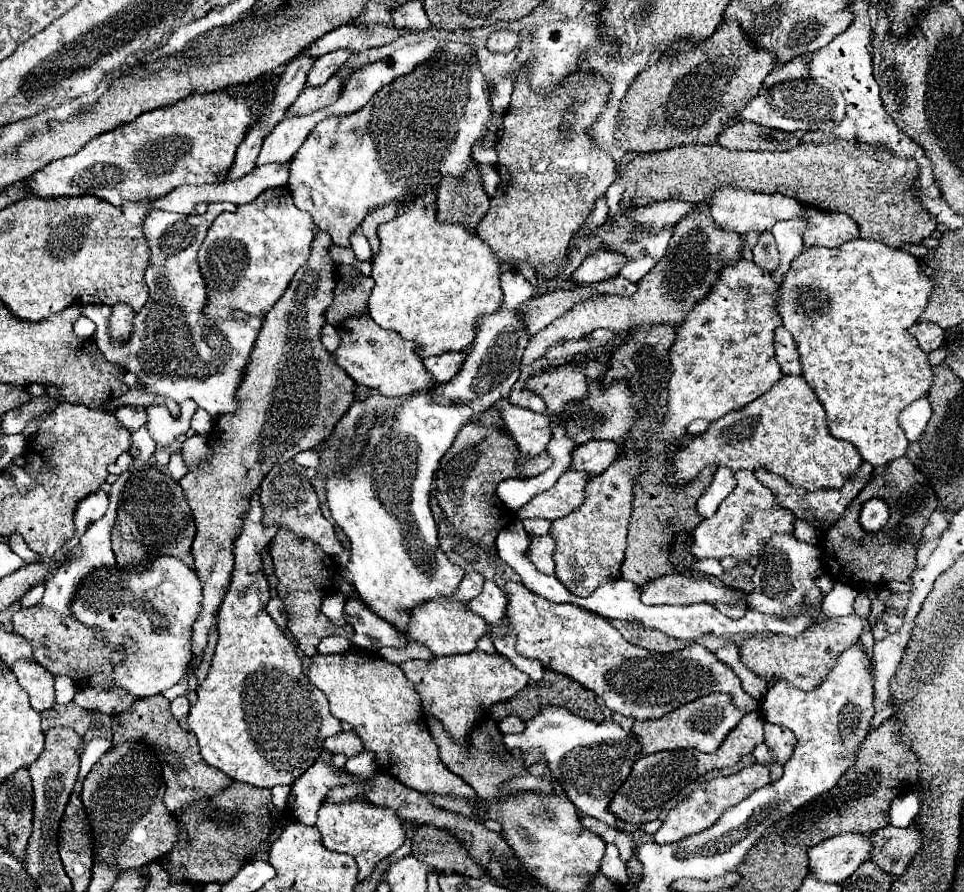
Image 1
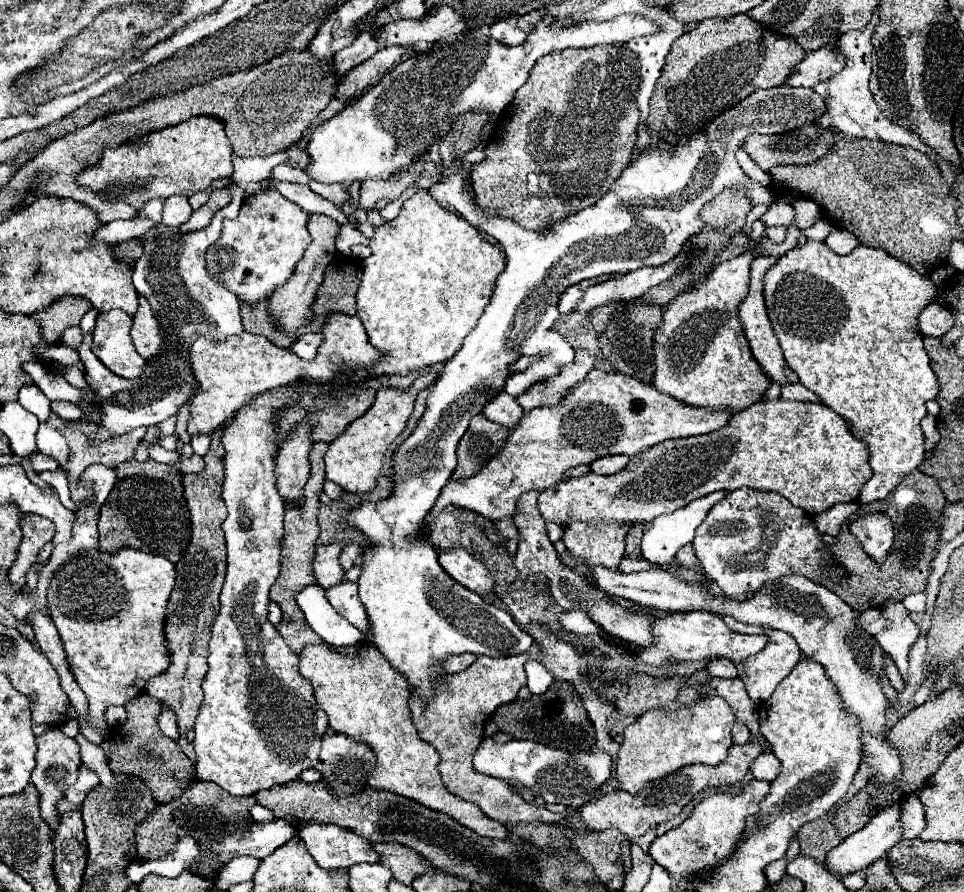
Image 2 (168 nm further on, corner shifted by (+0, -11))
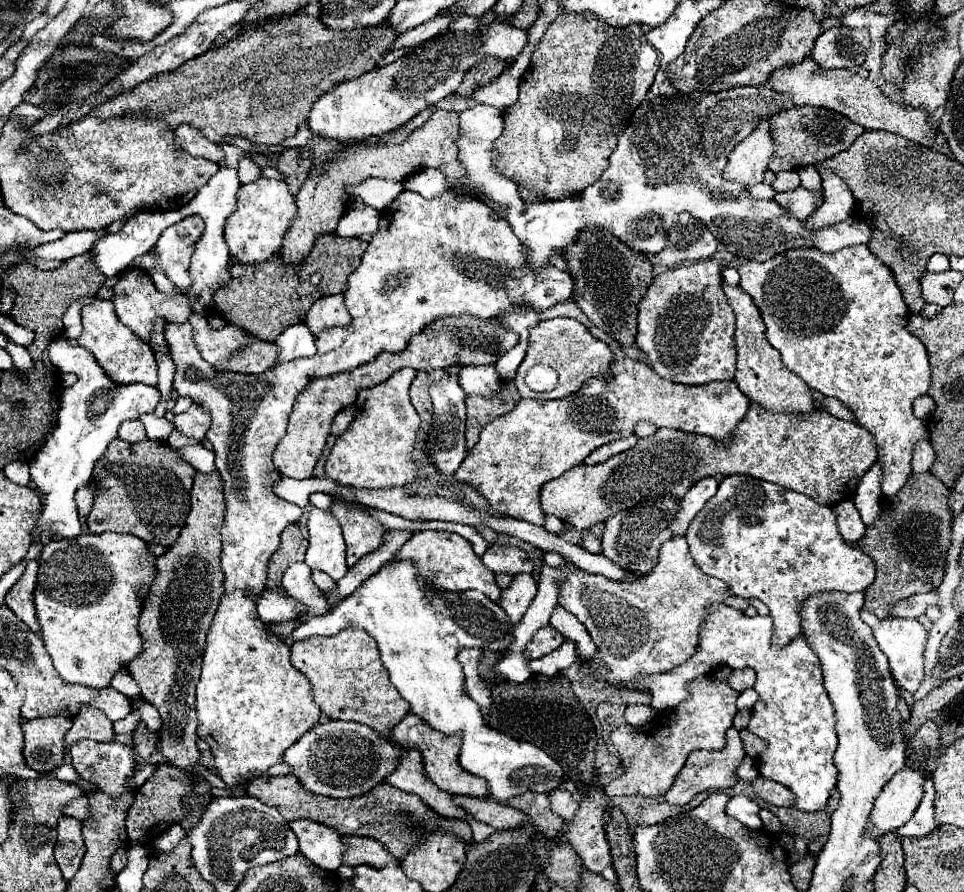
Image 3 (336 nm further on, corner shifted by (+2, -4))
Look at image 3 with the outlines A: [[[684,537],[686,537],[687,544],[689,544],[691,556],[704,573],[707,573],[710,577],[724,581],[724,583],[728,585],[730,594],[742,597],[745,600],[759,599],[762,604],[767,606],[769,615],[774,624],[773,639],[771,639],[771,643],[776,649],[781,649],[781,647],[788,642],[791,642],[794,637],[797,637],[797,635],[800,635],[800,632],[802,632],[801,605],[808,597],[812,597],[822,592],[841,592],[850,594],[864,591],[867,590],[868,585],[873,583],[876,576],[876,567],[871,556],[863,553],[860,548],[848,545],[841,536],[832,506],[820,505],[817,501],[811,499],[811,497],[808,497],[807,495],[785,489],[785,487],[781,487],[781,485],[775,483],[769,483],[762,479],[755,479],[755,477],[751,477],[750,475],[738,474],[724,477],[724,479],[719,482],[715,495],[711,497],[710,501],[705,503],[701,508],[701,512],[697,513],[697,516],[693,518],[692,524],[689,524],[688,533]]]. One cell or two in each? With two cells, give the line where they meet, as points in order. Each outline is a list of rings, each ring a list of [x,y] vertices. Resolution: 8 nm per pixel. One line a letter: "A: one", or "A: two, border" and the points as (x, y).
A: one

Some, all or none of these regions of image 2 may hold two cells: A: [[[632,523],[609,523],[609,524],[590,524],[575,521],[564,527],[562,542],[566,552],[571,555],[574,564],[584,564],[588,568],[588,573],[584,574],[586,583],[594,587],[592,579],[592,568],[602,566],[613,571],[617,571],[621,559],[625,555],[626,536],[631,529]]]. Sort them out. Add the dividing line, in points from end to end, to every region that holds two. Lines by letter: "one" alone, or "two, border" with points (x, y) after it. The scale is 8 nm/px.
A: one

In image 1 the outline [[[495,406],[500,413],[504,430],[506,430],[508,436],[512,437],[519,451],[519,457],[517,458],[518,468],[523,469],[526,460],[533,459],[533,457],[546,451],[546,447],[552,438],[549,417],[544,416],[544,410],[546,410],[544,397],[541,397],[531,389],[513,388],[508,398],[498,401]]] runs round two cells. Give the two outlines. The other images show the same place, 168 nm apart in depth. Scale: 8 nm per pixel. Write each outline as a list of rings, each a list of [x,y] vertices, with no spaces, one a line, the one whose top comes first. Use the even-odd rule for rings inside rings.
[[[513,388],[508,398],[514,402],[515,405],[526,407],[526,409],[531,409],[531,411],[535,411],[536,413],[544,414],[544,410],[546,410],[544,397],[541,397],[541,395],[538,395],[531,389]]]
[[[503,398],[495,406],[500,413],[504,430],[512,437],[519,451],[518,468],[523,469],[526,460],[546,451],[552,438],[549,417],[515,405],[509,398]]]

